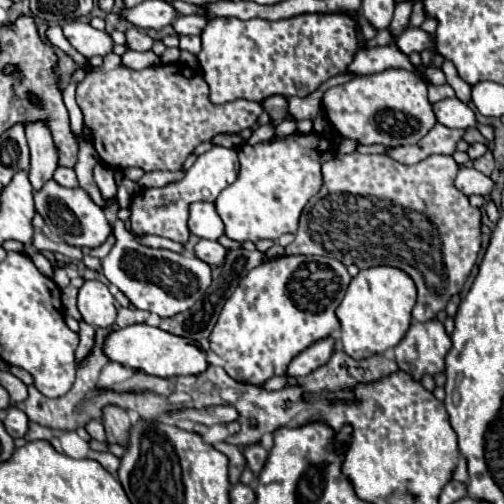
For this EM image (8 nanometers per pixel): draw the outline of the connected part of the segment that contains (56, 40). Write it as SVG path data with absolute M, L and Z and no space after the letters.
M49 27L49 43L53 45L53 47L59 47L59 49L63 49L69 57L73 57L77 63L79 63L79 57L77 57L77 51L65 41L65 37L61 35L61 27Z

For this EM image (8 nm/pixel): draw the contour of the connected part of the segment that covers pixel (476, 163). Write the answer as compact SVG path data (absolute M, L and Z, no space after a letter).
M487 151L483 157L479 159L473 159L473 167L485 175L491 175L491 171L495 169L495 161L493 161L493 153Z

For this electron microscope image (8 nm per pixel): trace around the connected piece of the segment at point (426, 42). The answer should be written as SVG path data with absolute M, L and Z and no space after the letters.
M407 27L405 33L397 39L397 45L403 53L413 53L413 51L423 51L423 49L429 49L433 45L433 37L431 33L423 31L421 27Z

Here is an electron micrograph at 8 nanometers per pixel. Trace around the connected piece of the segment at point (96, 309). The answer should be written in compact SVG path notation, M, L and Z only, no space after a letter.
M85 281L79 289L77 307L83 315L83 321L93 327L111 327L117 317L115 299L109 287L101 281Z

